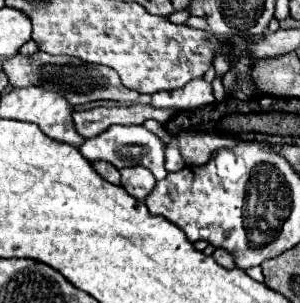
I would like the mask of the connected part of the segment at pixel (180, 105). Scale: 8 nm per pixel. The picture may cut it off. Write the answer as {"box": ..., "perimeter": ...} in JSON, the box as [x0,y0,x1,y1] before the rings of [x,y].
{"box":[151,79,215,111],"perimeter":[[[203,79],[189,81],[183,89],[175,89],[175,91],[151,95],[151,107],[175,109],[175,111],[197,109],[197,107],[209,105],[209,103],[213,103],[213,101],[215,101],[215,99],[213,99],[211,83],[205,83]]]}

